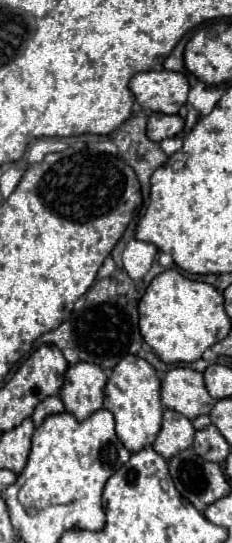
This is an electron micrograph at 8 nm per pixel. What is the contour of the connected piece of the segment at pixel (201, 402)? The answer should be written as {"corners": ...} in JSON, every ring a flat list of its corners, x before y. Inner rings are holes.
{"corners":[[185,366,169,370,161,380,161,402,189,420,199,414,209,414,215,400,209,396,203,374]]}

